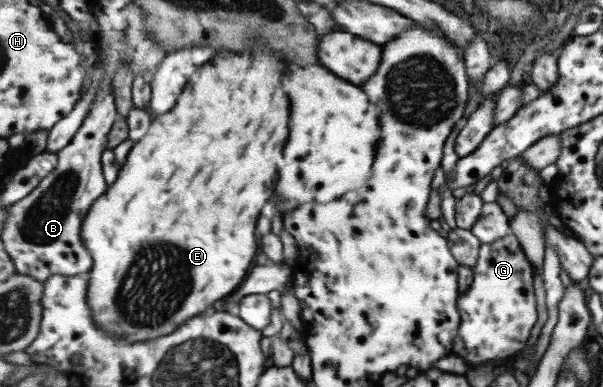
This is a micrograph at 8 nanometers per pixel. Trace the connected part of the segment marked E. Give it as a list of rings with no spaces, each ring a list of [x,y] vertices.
[[[246,48],[242,54],[224,52],[224,56],[210,60],[202,70],[198,70],[190,78],[190,82],[184,88],[182,96],[178,98],[178,104],[174,106],[174,110],[156,118],[152,122],[152,128],[148,134],[132,147],[116,182],[92,205],[90,213],[83,222],[82,241],[93,261],[88,305],[94,325],[98,329],[104,330],[104,332],[108,330],[112,336],[128,338],[130,342],[154,340],[154,338],[160,338],[160,336],[166,336],[166,334],[178,330],[178,326],[182,326],[186,322],[186,318],[194,318],[194,316],[202,314],[204,310],[208,310],[212,306],[212,302],[218,302],[218,300],[224,302],[226,296],[230,296],[242,282],[246,281],[250,266],[254,266],[254,260],[260,250],[260,242],[256,236],[256,224],[258,224],[264,204],[270,200],[270,196],[276,190],[279,172],[284,166],[284,148],[288,148],[288,140],[292,140],[292,136],[290,136],[292,128],[288,128],[290,98],[280,82],[280,78],[284,76],[284,70],[286,70],[284,60],[280,60],[266,48],[254,48],[254,50]]]

